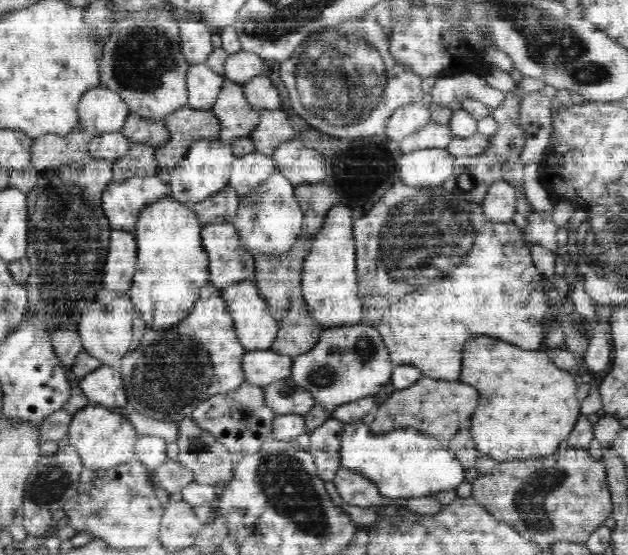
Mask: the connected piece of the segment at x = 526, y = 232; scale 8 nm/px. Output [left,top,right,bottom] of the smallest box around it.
[523,211,558,253]

